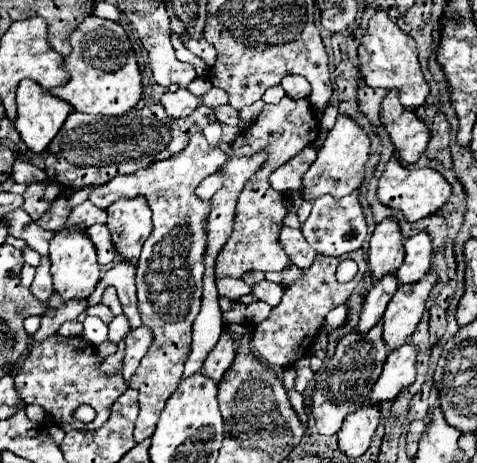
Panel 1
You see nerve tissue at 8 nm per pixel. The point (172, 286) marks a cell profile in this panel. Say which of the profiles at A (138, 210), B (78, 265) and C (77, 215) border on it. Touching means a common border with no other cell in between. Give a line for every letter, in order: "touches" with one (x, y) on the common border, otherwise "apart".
A: touches (150, 218)
B: apart
C: touches (96, 205)

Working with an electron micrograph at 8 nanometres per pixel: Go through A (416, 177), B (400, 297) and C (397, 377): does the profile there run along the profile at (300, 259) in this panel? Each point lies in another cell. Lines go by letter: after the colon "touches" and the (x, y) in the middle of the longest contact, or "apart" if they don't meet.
A: apart
B: apart
C: apart

